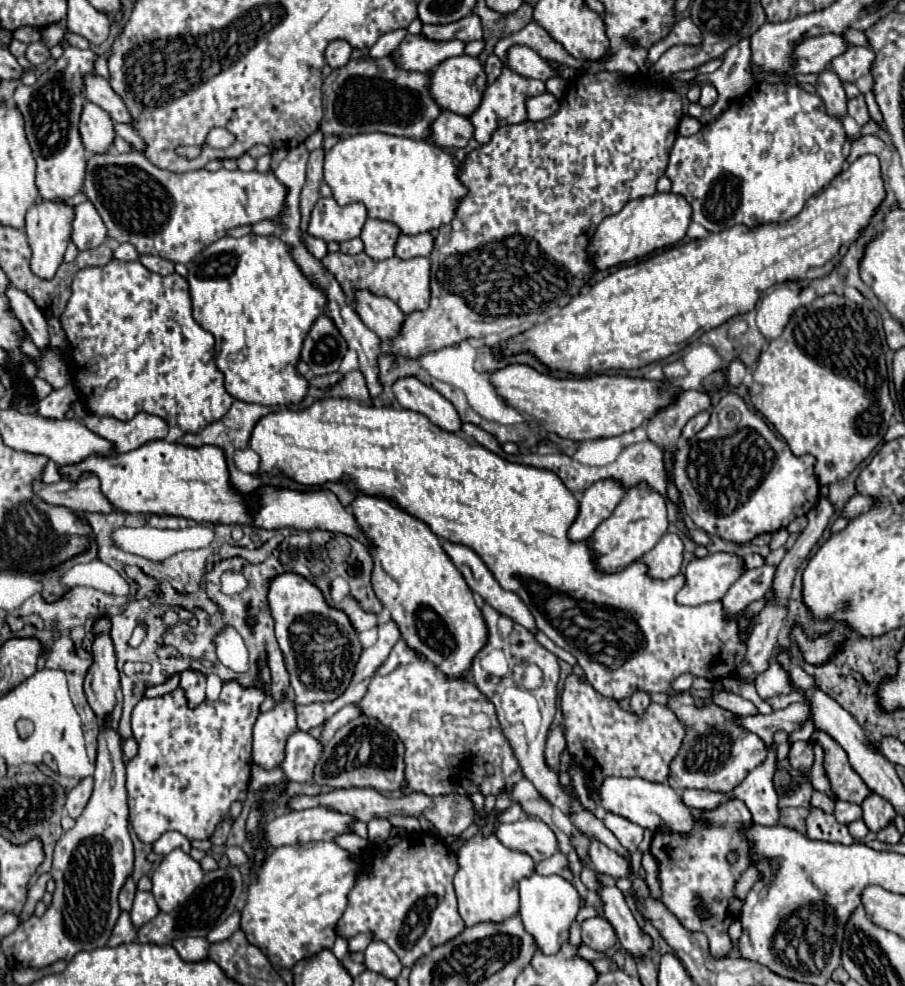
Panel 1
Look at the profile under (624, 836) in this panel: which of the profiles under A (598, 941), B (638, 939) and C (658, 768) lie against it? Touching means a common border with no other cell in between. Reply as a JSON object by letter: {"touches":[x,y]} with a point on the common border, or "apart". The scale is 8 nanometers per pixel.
{"A":"apart","B":"apart","C":"apart"}

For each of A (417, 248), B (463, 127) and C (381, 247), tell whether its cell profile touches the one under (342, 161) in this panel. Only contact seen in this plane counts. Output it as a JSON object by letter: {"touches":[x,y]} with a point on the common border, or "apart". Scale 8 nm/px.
{"A":{"touches":[415,233]},"B":{"touches":[437,144]},"C":{"touches":[387,221]}}

